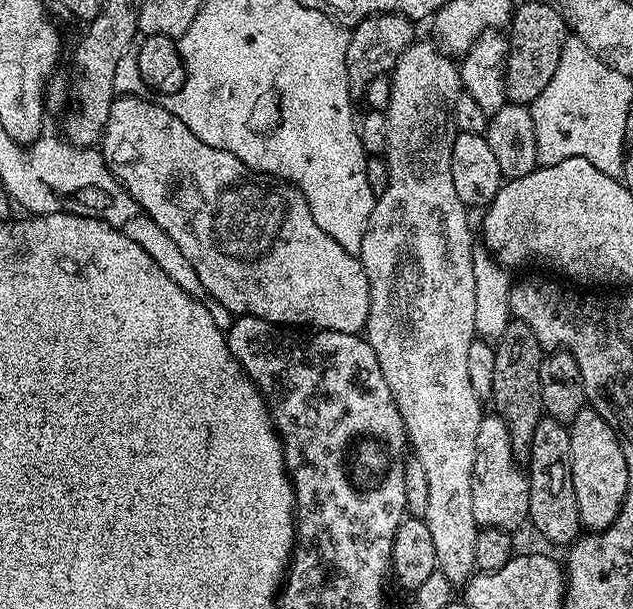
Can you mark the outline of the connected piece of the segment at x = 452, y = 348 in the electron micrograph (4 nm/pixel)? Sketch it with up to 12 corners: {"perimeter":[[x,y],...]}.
{"perimeter":[[460,67],[390,75],[390,180],[358,255],[366,337],[426,472],[453,584],[477,573],[482,403]]}

